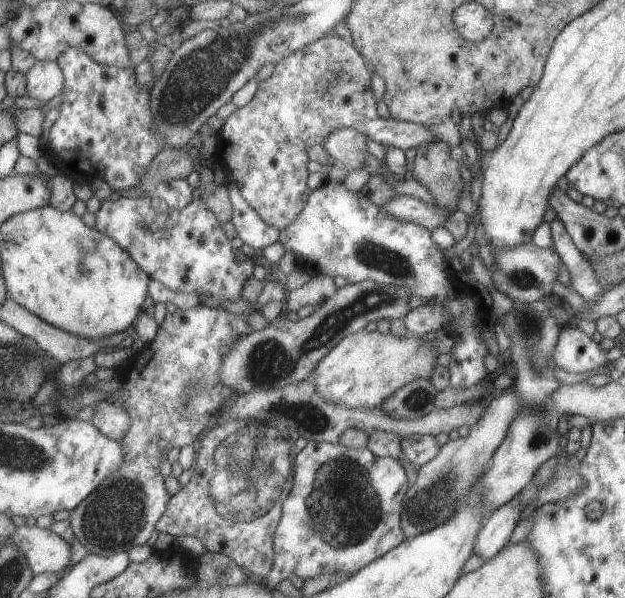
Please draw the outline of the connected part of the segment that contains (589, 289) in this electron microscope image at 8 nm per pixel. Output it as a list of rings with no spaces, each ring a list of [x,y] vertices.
[[[555,219],[550,223],[552,250],[561,258],[570,275],[572,290],[583,297],[585,302],[597,302],[603,288],[597,284],[592,274],[590,261],[573,245],[571,236],[565,232],[563,224]]]

